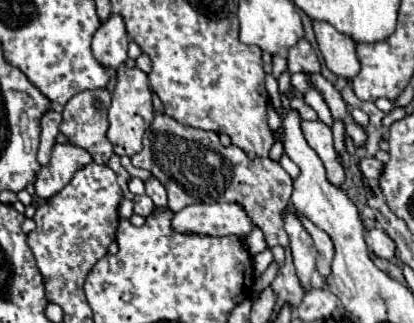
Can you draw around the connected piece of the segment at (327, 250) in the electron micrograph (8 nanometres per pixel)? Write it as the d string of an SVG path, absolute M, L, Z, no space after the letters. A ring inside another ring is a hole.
M301 216L301 224L305 226L305 230L311 234L313 242L315 242L315 248L317 248L317 270L323 278L323 288L327 288L327 276L331 272L331 262L333 262L333 256L335 256L335 250L333 250L333 242L329 238L327 232L323 232L321 228L317 228L309 218Z

